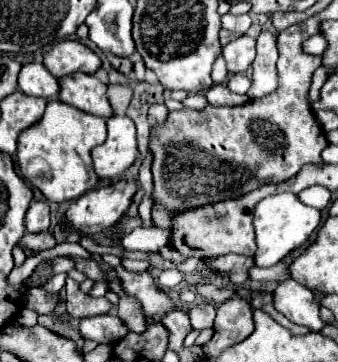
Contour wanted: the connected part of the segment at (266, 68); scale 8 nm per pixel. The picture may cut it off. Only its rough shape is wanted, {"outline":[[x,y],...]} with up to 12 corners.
{"outline":[[260,32],[250,98],[276,90],[276,34]]}

